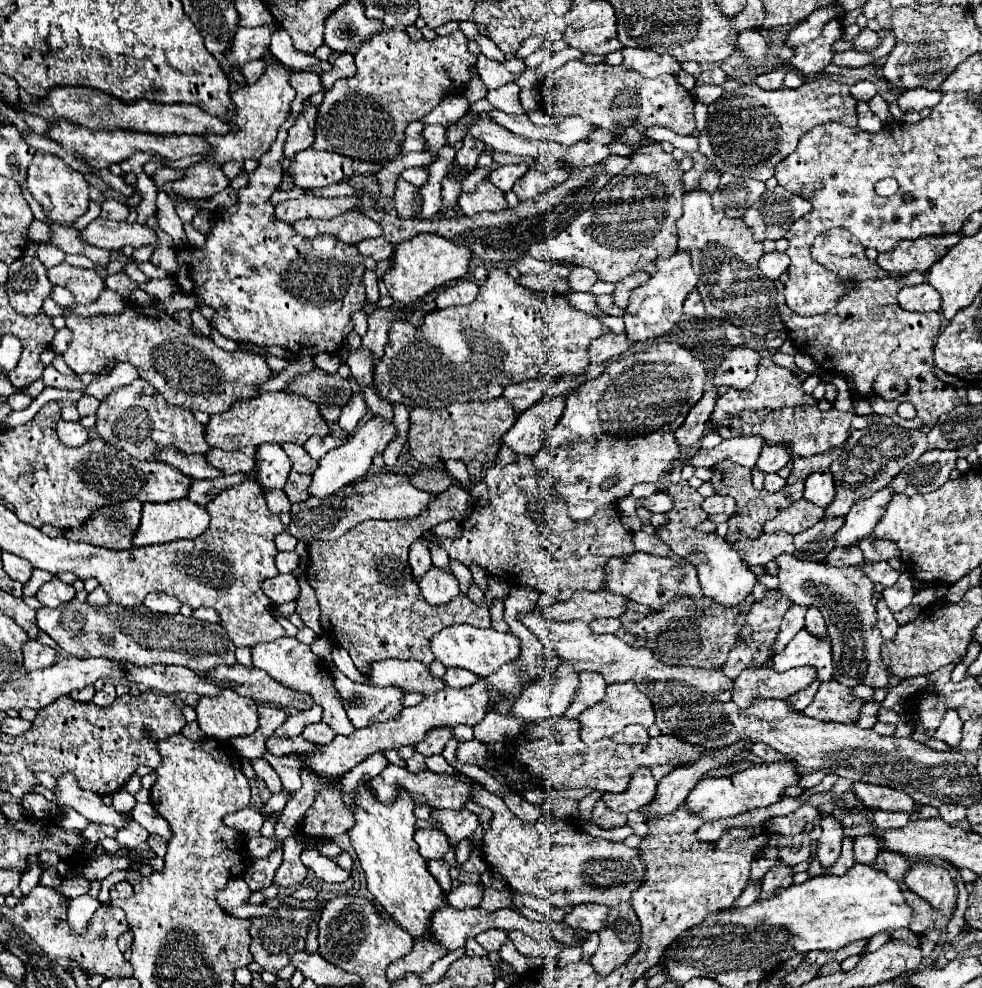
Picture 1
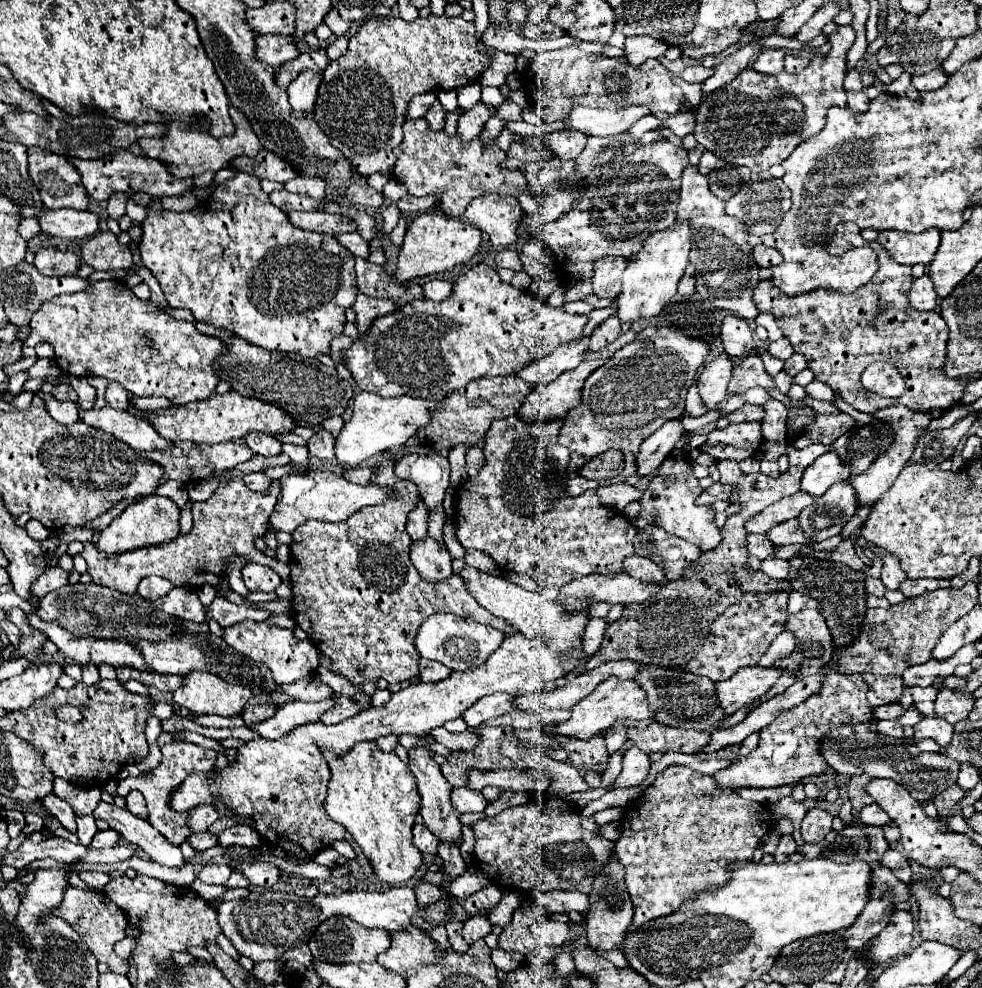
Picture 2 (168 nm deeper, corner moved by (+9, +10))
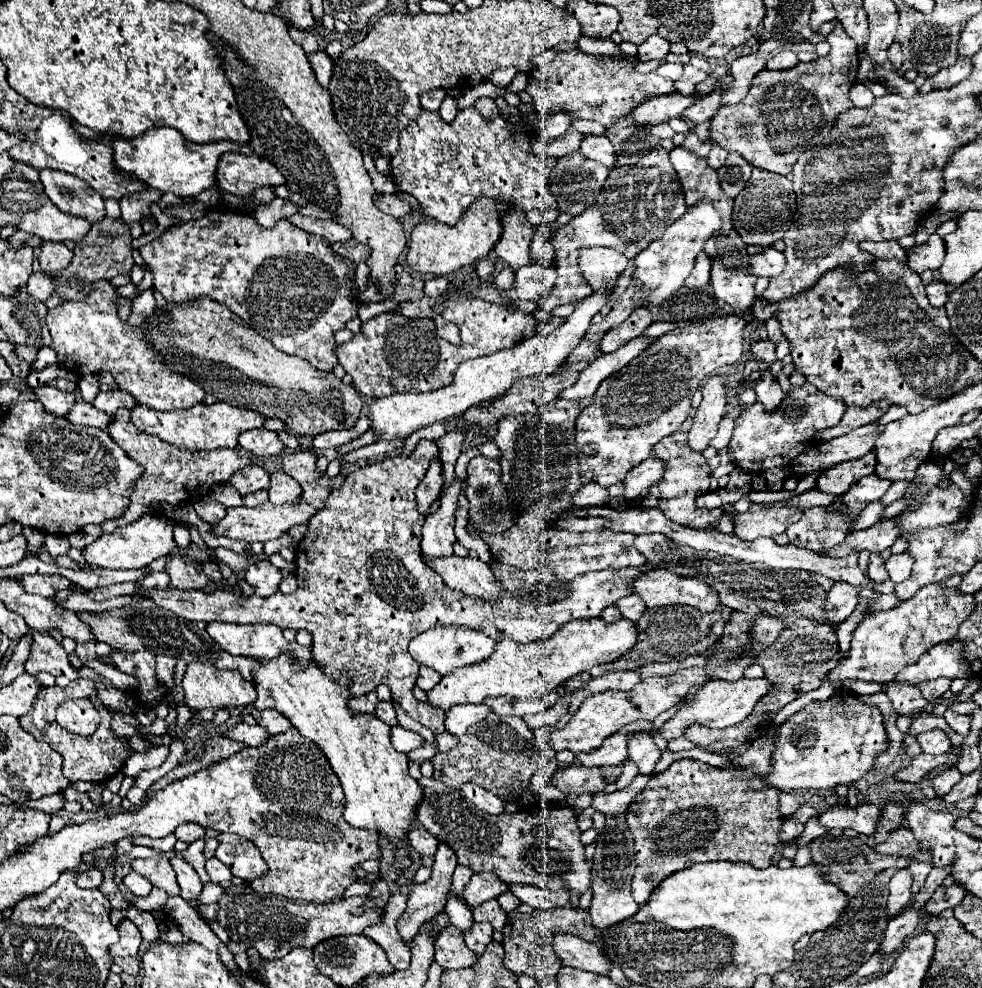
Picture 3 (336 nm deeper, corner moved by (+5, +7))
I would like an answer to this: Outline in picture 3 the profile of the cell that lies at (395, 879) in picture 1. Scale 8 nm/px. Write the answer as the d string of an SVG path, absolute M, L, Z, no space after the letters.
M287 652L275 660L263 660L257 658L257 662L261 662L259 670L255 670L255 690L257 690L257 700L253 702L257 710L265 710L265 708L275 708L279 712L283 712L283 716L289 718L289 722L309 740L313 740L315 744L321 746L321 750L325 752L325 756L331 762L333 772L339 776L341 784L343 784L343 792L347 798L345 804L345 820L355 826L355 828L371 828L371 830L379 830L383 834L389 836L389 840L397 846L397 862L401 866L409 866L409 852L405 850L405 846L401 846L399 842L405 840L405 834L411 830L411 822L415 820L415 810L423 798L421 786L417 784L417 780L413 780L407 772L409 760L407 754L401 754L393 748L391 744L391 728L381 722L375 714L363 714L363 712L353 712L347 704L351 698L349 692L349 678L347 674L341 674L339 678L331 678L329 674L323 672L323 668L319 668L317 662L311 662L305 670L293 672L295 670L295 660L293 656L289 656Z

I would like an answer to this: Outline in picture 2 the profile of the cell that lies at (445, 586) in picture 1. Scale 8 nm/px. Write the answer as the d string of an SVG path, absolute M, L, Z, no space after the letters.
M431 537L411 545L411 563L425 581L443 581L451 577L451 555Z

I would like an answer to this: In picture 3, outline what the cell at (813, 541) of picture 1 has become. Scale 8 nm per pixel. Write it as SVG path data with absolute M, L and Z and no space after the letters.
M875 474L863 477L851 486L851 490L847 494L841 496L843 504L833 506L833 508L839 510L839 512L845 512L849 516L855 516L869 502L879 500L887 492L891 484L891 481L880 479Z

